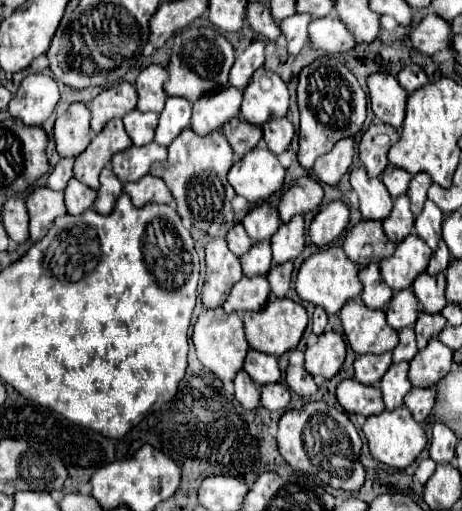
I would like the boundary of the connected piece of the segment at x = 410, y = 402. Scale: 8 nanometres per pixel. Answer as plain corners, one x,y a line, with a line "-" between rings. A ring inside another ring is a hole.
411,389
411,393
407,393
405,397
405,407
411,409
415,421
423,423
431,409
433,409
433,403
435,403
435,389

